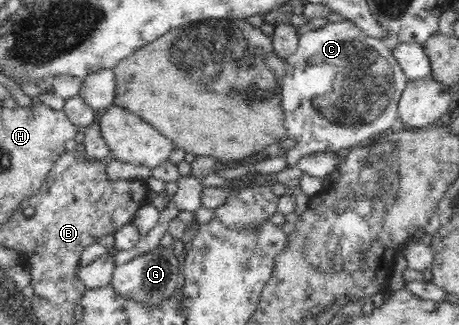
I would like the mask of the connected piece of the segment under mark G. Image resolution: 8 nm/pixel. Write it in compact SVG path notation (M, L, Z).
M156 247L134 257L130 261L117 265L112 274L111 285L120 293L147 304L155 304L170 297L177 287L181 287L181 259L173 253L173 248Z

